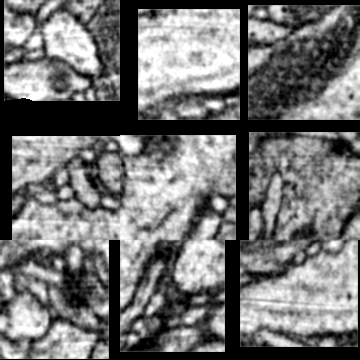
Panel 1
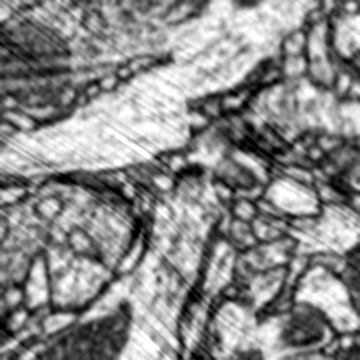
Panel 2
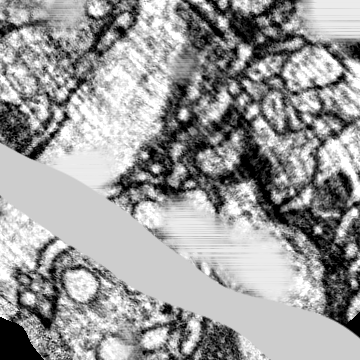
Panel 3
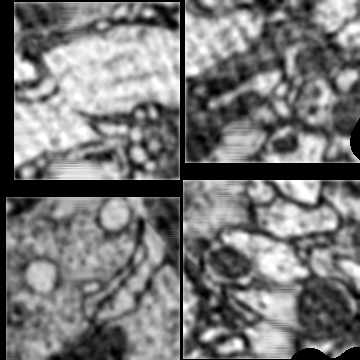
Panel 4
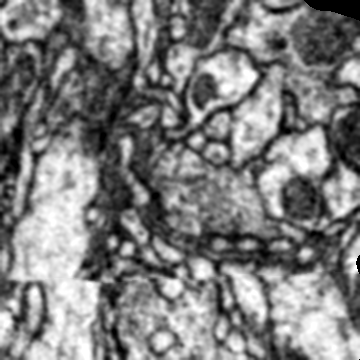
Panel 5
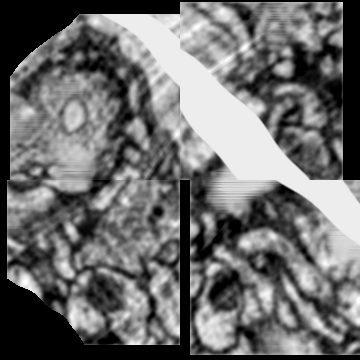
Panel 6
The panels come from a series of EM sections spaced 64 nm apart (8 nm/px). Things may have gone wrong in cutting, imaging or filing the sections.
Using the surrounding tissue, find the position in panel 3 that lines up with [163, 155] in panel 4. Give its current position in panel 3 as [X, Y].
[192, 170]

